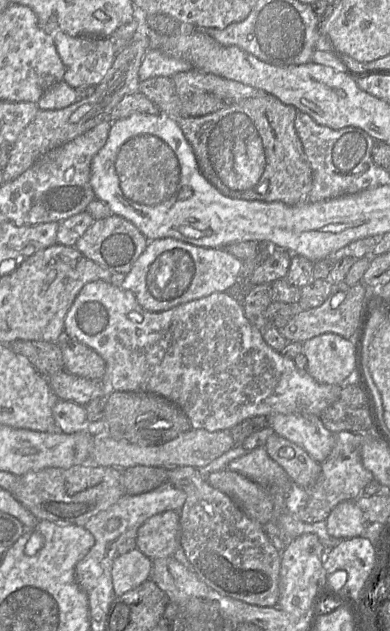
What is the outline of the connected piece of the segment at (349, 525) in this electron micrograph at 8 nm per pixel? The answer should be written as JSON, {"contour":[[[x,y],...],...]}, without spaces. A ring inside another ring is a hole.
{"contour":[[[353,500],[337,504],[325,521],[328,534],[336,539],[361,536],[367,526],[363,511]]]}

